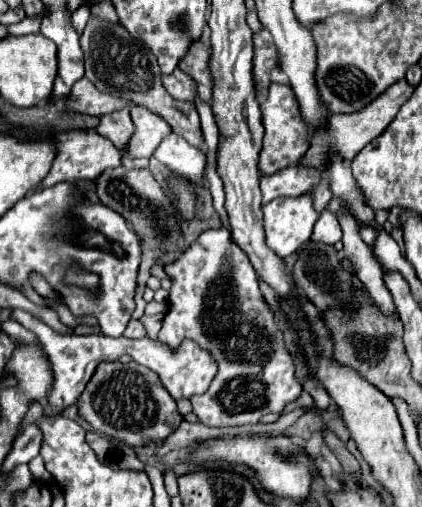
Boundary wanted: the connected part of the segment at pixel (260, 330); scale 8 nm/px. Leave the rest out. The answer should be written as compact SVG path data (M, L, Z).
M226 228L202 232L198 240L184 252L184 256L180 256L176 264L170 264L166 268L166 272L174 278L174 284L168 298L170 308L162 320L158 340L168 344L170 348L176 348L184 338L190 338L202 348L208 348L208 352L212 352L218 362L218 374L212 380L208 392L202 396L192 396L190 400L194 406L194 414L200 418L202 424L216 428L258 424L264 414L282 412L288 402L300 396L302 386L294 380L294 364L284 348L284 334L280 332L276 322L270 322L272 318L268 318L268 322L260 322L264 320L264 316L272 316L272 312L258 290L256 272L246 252L230 240Z

